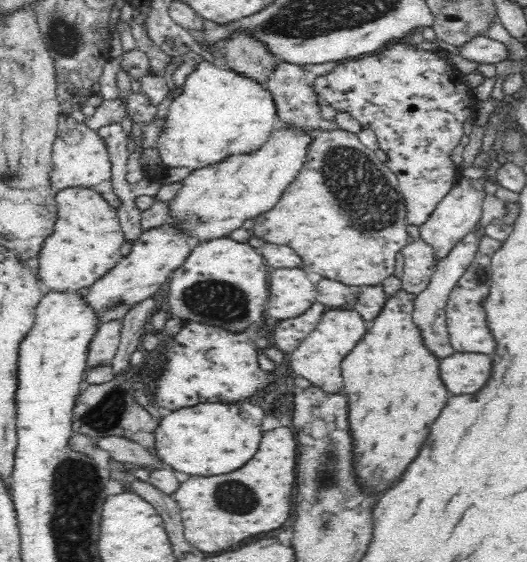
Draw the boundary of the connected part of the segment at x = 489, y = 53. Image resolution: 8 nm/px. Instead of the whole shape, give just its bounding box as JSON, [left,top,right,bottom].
[457,34,509,63]

